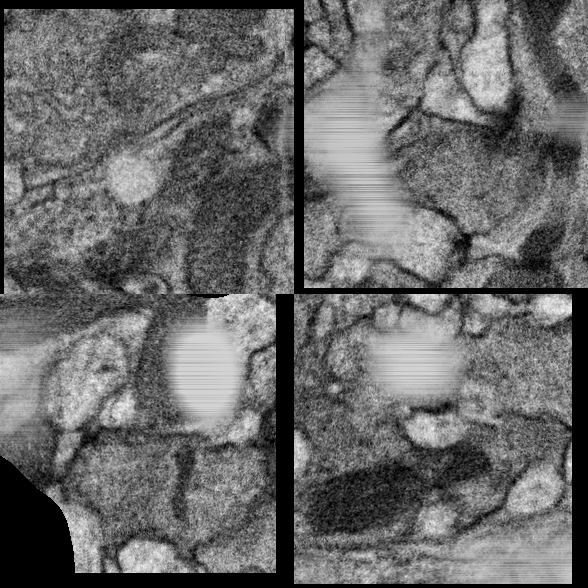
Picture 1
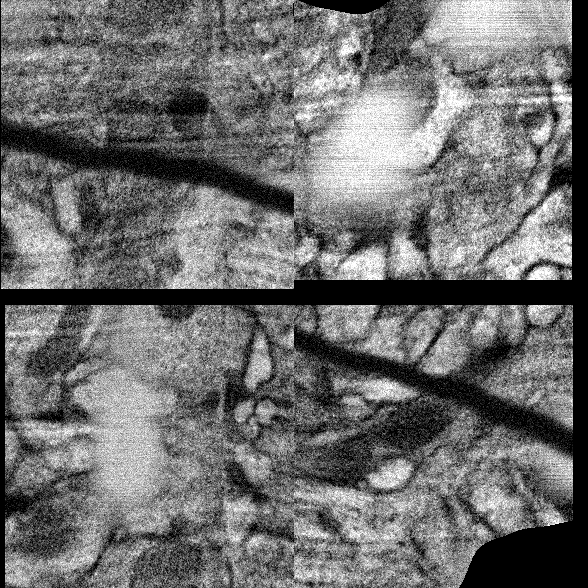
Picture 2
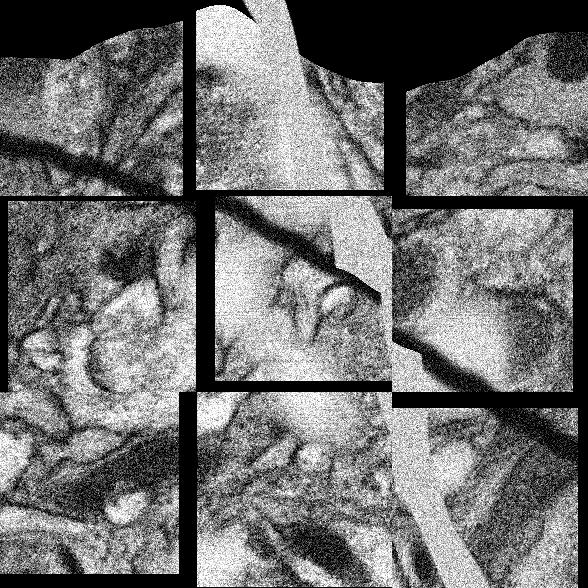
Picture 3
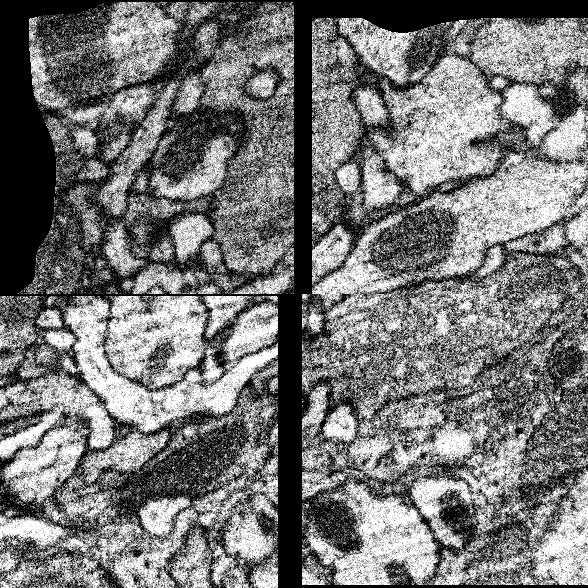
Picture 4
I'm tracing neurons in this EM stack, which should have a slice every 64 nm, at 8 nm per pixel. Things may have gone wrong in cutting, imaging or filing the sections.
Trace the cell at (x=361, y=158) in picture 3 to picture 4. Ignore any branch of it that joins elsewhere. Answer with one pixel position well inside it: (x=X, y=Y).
(x=382, y=189)

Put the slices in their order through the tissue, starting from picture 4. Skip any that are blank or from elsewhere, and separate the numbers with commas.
4, 3, 2, 1

